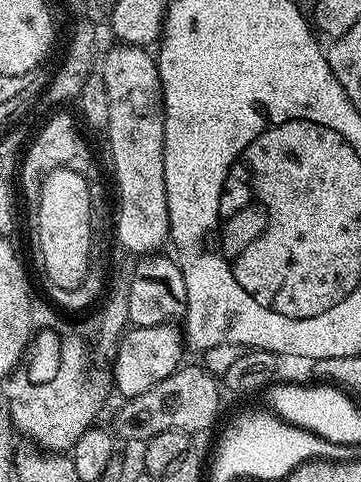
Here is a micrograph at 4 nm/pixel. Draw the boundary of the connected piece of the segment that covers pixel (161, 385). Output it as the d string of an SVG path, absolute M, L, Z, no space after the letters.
M182 366L163 378L163 382L155 382L151 390L143 390L143 394L128 397L122 403L125 405L117 412L116 435L137 436L141 432L140 439L147 441L157 434L176 432L178 428L198 429L208 433L217 420L223 388L218 377L208 380L208 377L202 376L203 371L204 367L201 366Z

